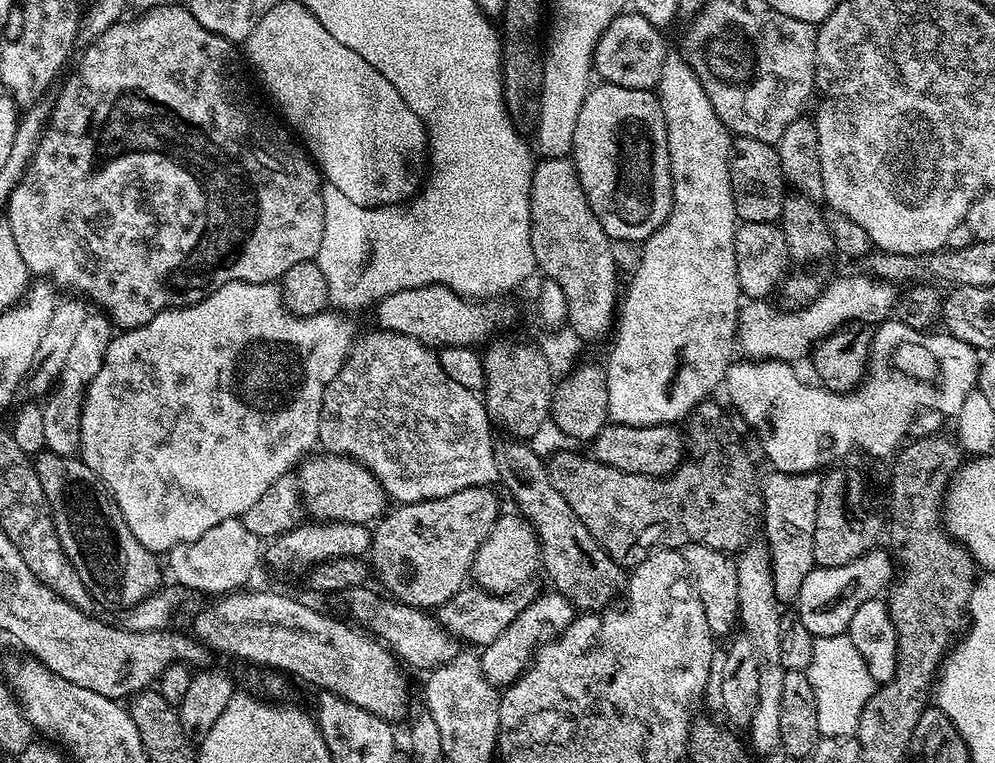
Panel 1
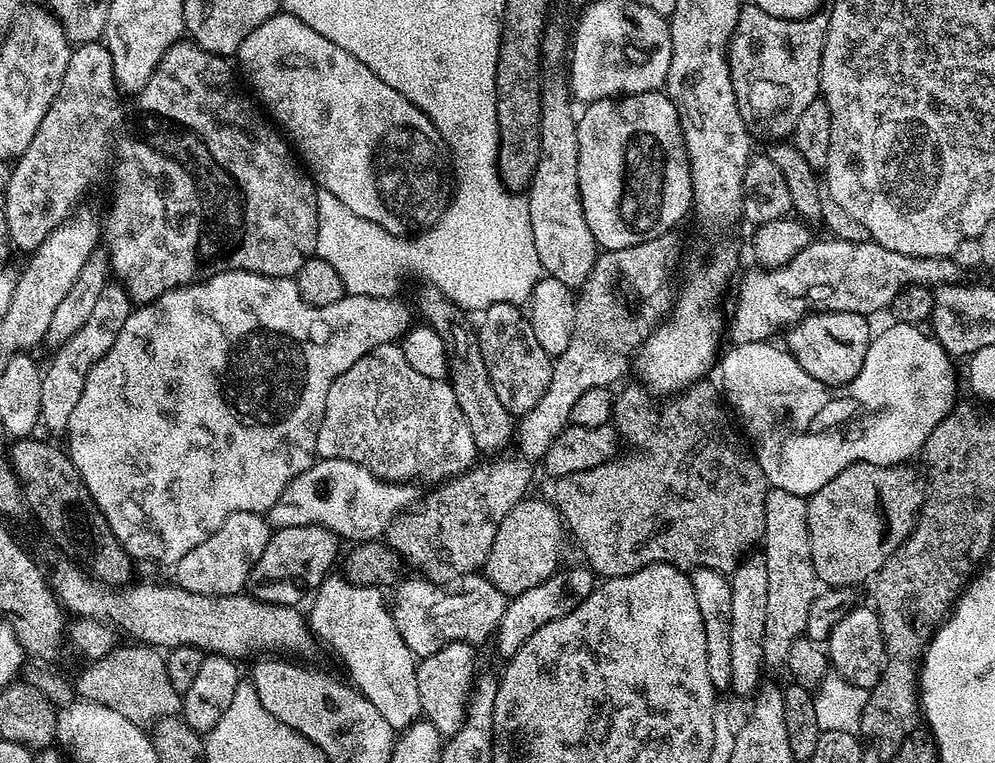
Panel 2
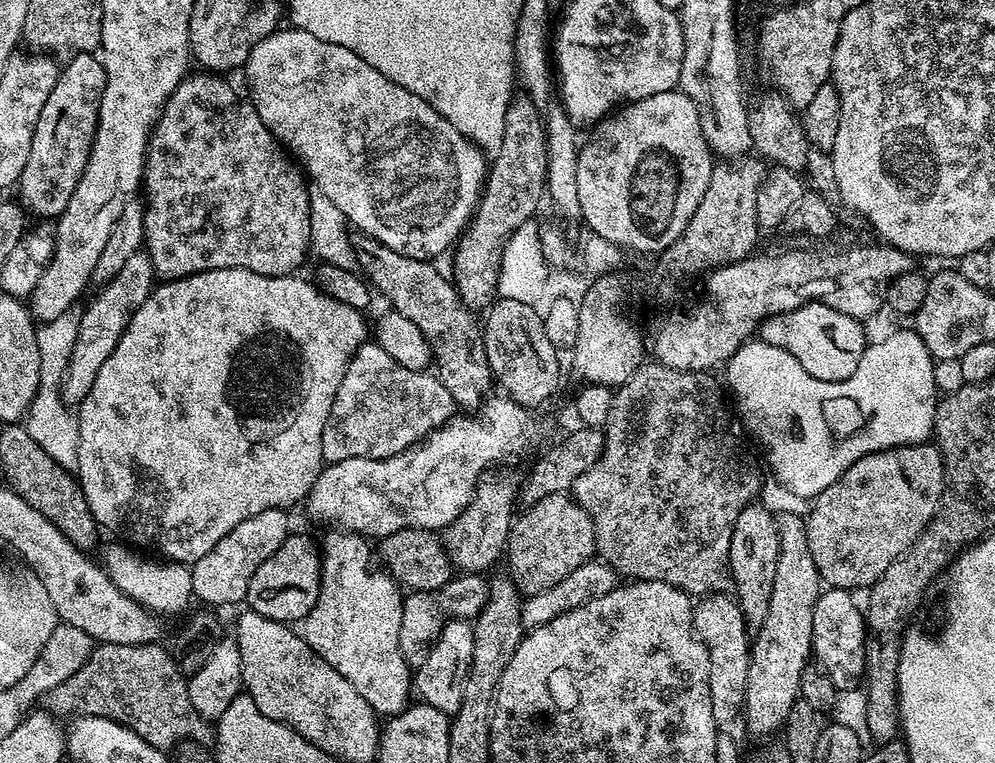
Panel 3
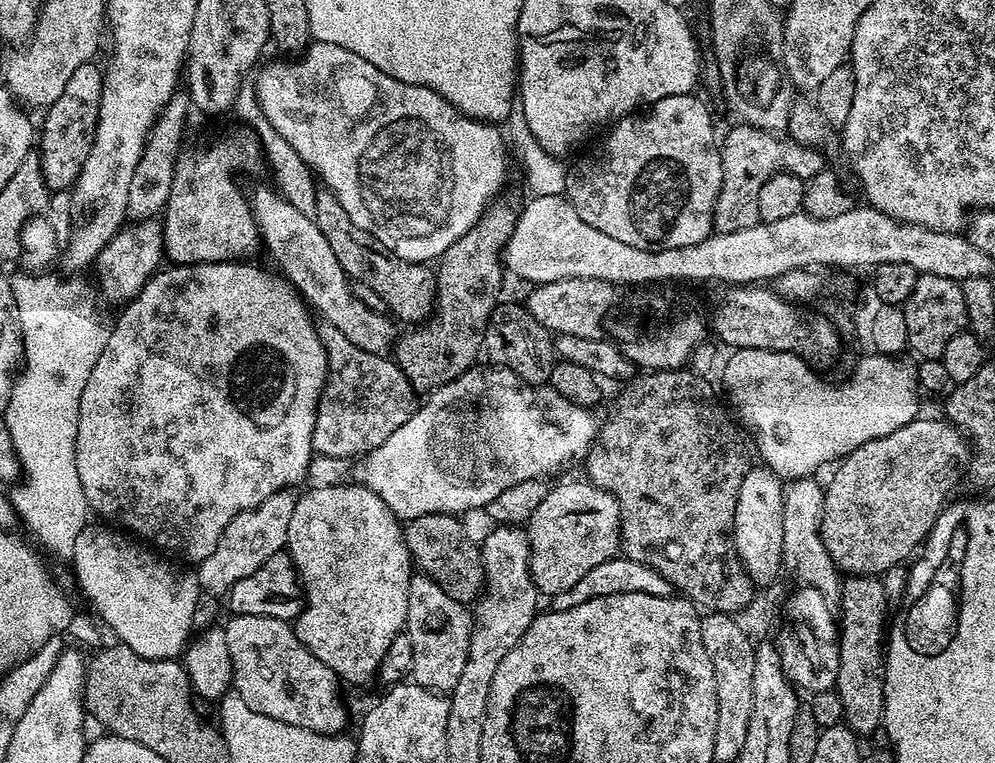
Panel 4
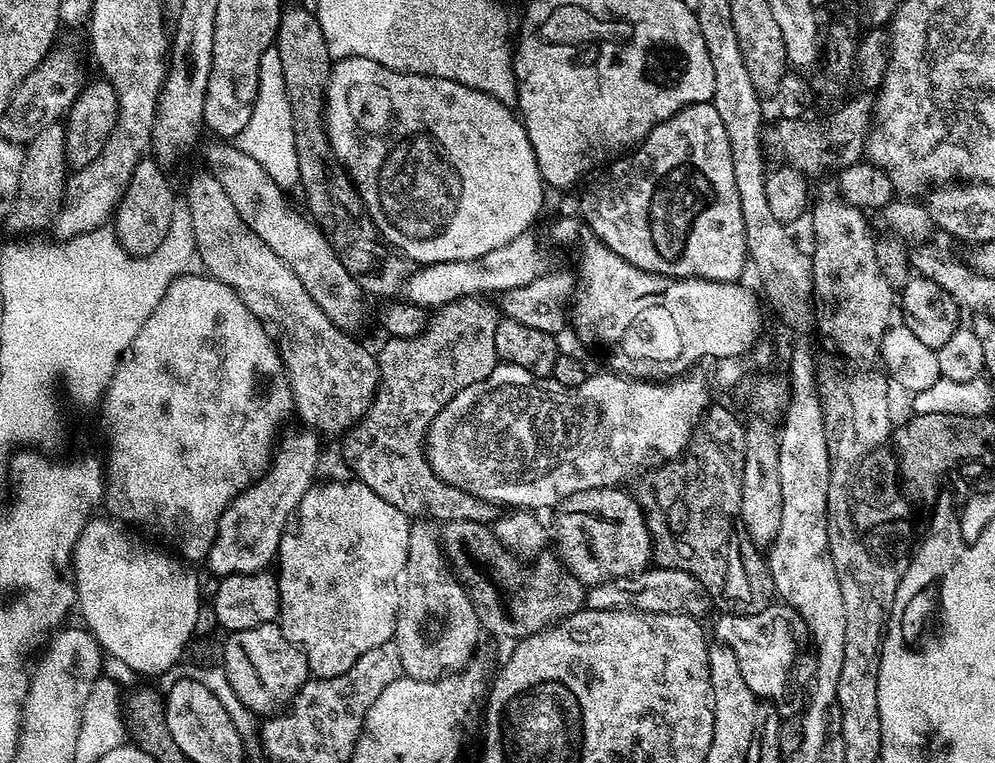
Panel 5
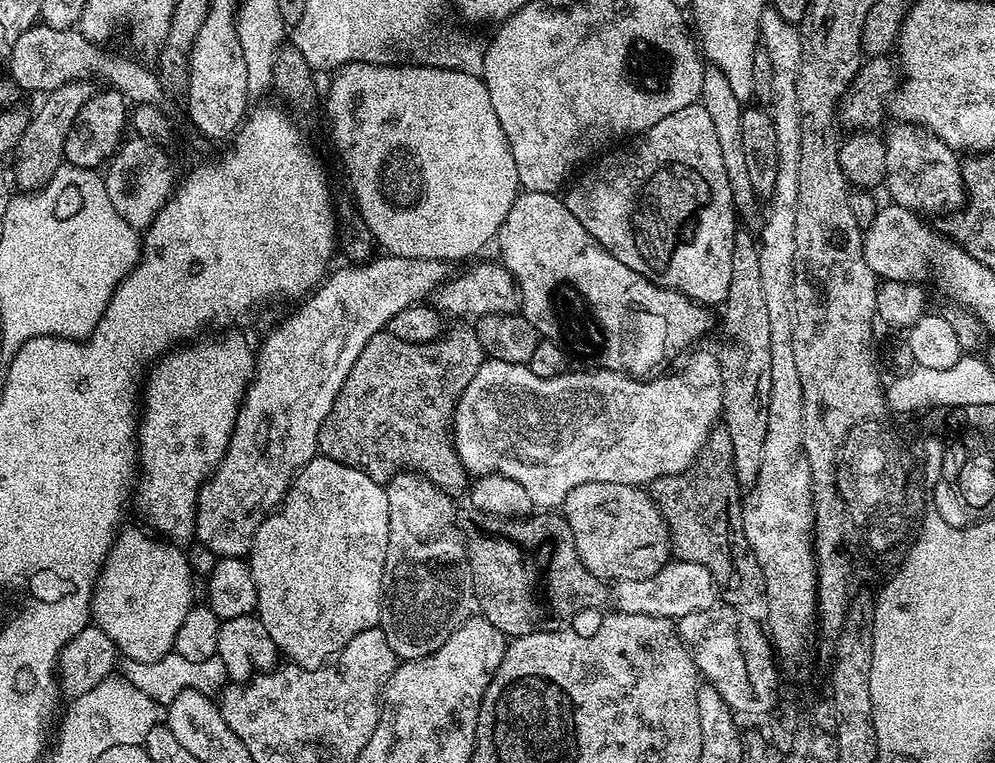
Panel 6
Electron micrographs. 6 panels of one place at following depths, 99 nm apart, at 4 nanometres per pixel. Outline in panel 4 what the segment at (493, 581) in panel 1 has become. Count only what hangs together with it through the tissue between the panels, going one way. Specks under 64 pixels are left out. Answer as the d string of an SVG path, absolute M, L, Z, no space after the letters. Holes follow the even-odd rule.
M583 482L584 484L560 484L549 487L548 493L543 498L541 505L534 510L533 514L526 523L526 535L528 538L528 561L530 562L530 574L532 575L532 581L536 587L537 593L541 597L551 598L562 594L562 590L570 590L570 586L574 586L575 583L582 579L583 575L590 574L590 570L599 566L602 562L606 562L608 559L615 557L620 552L620 507L618 506L616 499L609 493L603 492L600 488L596 488L591 482Z

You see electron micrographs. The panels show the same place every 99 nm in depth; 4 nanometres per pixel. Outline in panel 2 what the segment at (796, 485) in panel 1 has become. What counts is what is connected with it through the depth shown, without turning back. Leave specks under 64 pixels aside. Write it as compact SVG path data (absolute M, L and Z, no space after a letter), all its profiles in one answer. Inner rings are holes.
M772 488L766 498L762 555L766 562L766 638L764 662L769 669L785 663L790 646L805 635L807 616L818 595L814 558L810 558L808 502L798 494Z

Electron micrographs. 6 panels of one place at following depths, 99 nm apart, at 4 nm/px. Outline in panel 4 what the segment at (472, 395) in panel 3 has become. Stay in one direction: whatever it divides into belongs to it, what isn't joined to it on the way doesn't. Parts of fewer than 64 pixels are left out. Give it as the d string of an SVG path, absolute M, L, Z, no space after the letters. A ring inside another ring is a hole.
M320 186L317 190L316 197L312 200L312 208L310 207L310 215L315 220L318 230L322 230L326 242L330 242L330 250L334 250L334 258L340 264L345 277L349 281L370 286L370 290L374 290L374 294L382 298L385 309L397 321L405 320L408 326L416 326L433 315L438 295L438 281L427 263L398 258L366 230L354 226L346 210L342 210L342 206L336 200L336 195L327 186Z

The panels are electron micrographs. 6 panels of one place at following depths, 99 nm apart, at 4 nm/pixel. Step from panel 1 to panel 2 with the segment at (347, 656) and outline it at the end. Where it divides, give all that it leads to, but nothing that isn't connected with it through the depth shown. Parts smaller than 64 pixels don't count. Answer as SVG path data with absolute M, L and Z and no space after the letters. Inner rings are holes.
M60 558L53 566L50 583L56 599L73 617L103 620L105 624L115 626L123 635L125 632L133 636L133 641L159 650L194 646L205 654L230 656L240 662L243 656L255 657L257 654L287 654L292 658L304 658L314 645L312 630L305 613L299 612L299 607L271 604L251 594L207 596L194 594L171 583L133 583L119 588L93 580L79 563L67 558Z

